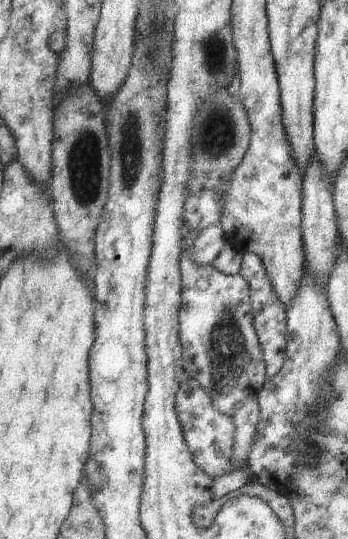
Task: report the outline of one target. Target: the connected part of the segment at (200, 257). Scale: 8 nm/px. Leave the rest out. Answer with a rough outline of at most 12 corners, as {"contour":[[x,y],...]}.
{"contour":[[222,225],[193,244],[198,266],[212,265],[228,244]]}

